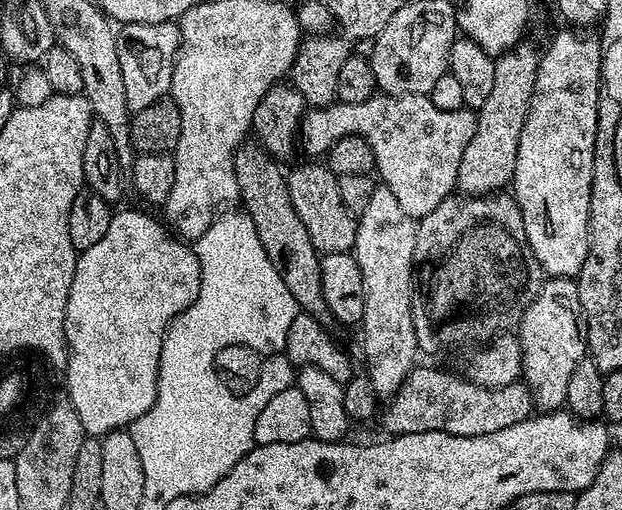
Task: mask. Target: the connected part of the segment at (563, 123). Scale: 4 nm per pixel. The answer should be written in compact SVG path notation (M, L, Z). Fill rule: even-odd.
M566 27L563 33L554 37L554 42L545 50L541 50L538 59L538 74L536 87L532 91L528 119L524 119L524 131L520 131L520 147L516 151L516 171L512 182L512 196L518 202L520 215L524 223L524 235L532 247L532 255L542 265L543 274L550 277L577 278L580 267L584 267L584 259L588 255L590 242L590 196L592 195L592 155L594 154L594 140L596 139L596 107L598 106L598 92L600 91L600 59L602 58L602 42L590 31L579 31L574 27Z

